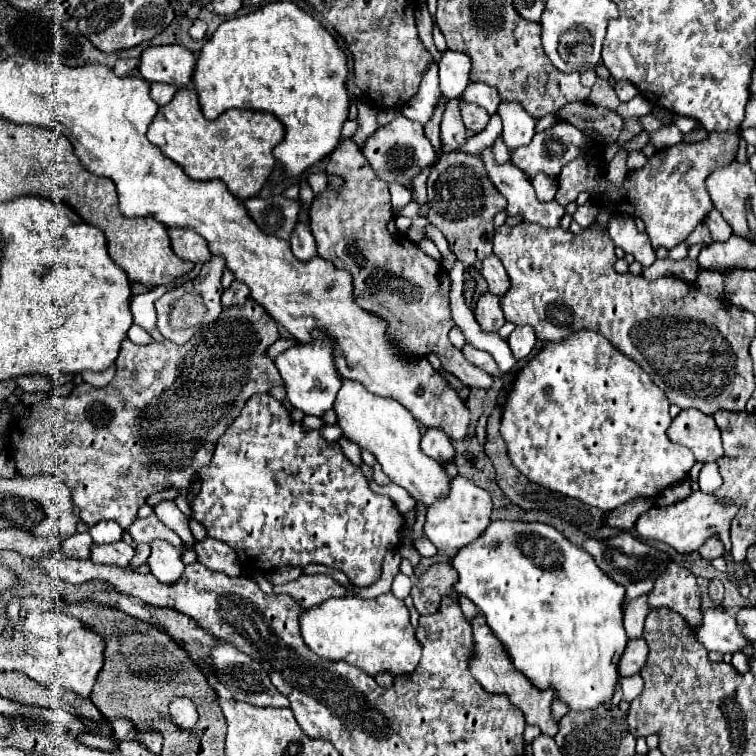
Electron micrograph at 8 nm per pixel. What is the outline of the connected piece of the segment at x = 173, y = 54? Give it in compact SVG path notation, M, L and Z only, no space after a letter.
M148 46L140 54L138 70L148 82L188 86L192 82L194 62L194 54L184 46Z

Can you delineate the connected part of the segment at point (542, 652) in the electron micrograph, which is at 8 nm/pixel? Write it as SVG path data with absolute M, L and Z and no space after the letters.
M494 520L490 522L490 528L486 528L486 532L482 532L480 540L474 540L474 544L468 544L466 548L460 548L458 554L450 560L452 568L458 572L458 580L454 584L456 594L470 598L486 616L488 626L494 630L494 634L500 638L500 642L504 644L504 648L508 650L514 666L524 672L532 684L536 688L554 688L556 696L560 700L564 700L568 704L570 710L594 710L596 706L600 706L602 702L610 700L614 696L614 686L618 682L618 660L626 648L626 632L622 626L622 600L624 600L624 588L620 584L614 584L614 580L610 580L594 562L594 558L588 556L588 552L580 546L574 546L570 540L564 538L562 532L558 532L556 528L548 526L548 524L540 524L540 522L522 522L522 520Z

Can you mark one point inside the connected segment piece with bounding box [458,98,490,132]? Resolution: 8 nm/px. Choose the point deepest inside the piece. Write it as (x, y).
(475, 120)

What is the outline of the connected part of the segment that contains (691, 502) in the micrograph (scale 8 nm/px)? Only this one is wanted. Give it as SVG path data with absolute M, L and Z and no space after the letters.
M692 492L686 500L668 506L668 508L650 508L646 514L642 514L636 522L636 530L646 540L658 540L668 546L672 546L680 554L696 552L710 536L718 536L726 550L730 550L730 524L734 516L738 514L738 508L720 504L714 494L706 492Z

